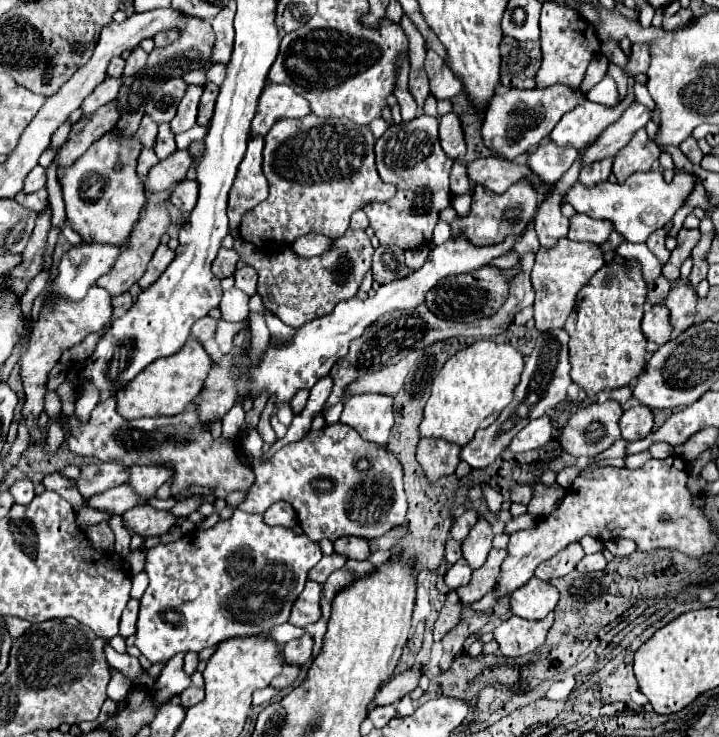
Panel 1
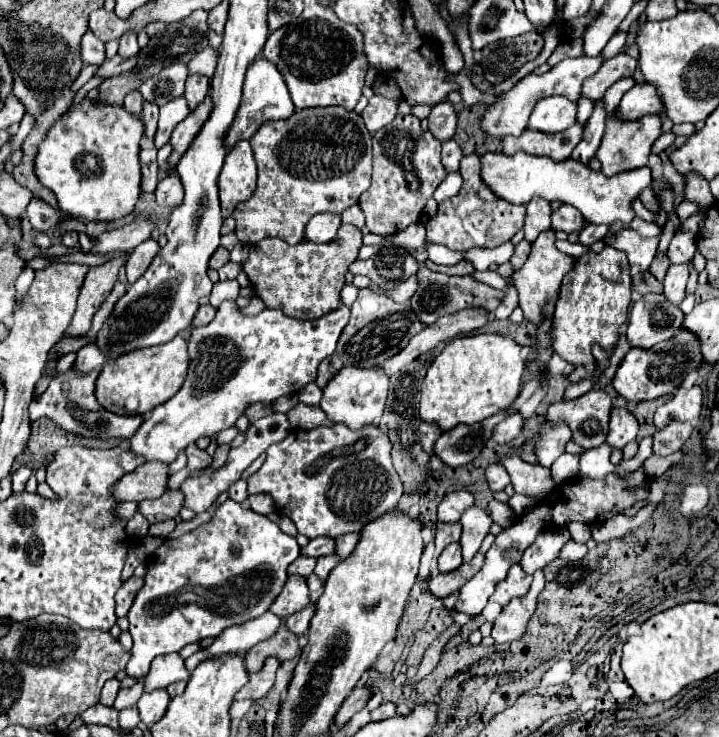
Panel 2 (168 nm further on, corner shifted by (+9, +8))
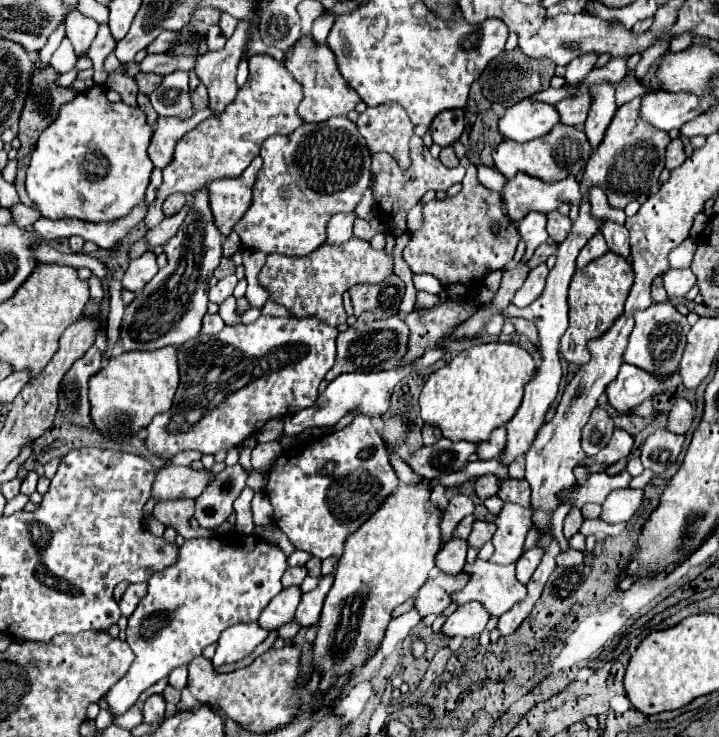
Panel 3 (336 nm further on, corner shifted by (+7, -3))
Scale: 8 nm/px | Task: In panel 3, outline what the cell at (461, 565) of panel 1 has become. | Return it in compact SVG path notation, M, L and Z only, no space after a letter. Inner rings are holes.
M452 538L438 552L438 556L436 556L436 568L440 572L444 572L444 574L450 574L450 576L460 574L462 568L464 568L464 564L466 564L466 550L468 550L468 542L466 540Z

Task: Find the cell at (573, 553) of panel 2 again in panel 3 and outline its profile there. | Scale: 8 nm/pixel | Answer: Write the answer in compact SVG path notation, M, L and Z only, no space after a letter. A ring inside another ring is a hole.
M568 548L568 550L564 550L564 552L558 554L556 564L566 568L566 566L578 566L578 564L582 564L582 560L584 560L584 554L582 552L578 552L574 548Z

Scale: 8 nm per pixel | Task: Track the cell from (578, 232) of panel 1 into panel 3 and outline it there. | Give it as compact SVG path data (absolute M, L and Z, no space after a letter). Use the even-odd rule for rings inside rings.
M554 210L554 212L548 212L546 214L548 216L548 234L550 234L550 238L554 240L554 242L562 242L562 240L566 240L566 236L570 234L570 228L572 228L572 220L568 218L568 216L564 216L564 214L560 214L558 210Z

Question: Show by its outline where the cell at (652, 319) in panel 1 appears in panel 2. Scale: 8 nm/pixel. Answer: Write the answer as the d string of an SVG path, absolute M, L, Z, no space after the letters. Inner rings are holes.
M648 293L632 305L626 337L632 347L650 349L660 341L668 341L682 327L682 319L684 313L664 295Z

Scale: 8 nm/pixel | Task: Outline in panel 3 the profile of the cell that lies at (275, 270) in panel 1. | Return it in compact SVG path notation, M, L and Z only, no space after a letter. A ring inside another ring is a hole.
M352 236L344 244L322 244L314 252L294 258L270 254L266 266L260 270L260 284L270 290L270 298L286 306L296 318L316 316L328 326L346 322L342 296L356 284L380 284L394 270L394 258L386 250L374 250L370 242Z

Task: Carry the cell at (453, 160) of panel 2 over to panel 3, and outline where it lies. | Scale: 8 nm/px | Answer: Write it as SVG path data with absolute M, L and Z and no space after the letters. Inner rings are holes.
M452 146L442 148L442 152L440 152L440 162L442 162L444 166L448 166L448 168L454 168L454 166L460 164L458 158L456 158L456 154L454 154L454 148L452 148Z

